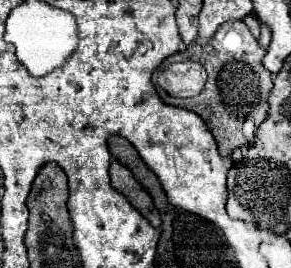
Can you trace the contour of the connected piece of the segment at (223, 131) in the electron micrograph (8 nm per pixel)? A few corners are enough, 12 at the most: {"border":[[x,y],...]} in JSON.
{"border":[[242,21],[170,61],[194,59],[204,91],[194,111],[218,151],[252,145],[268,115],[266,49]]}

